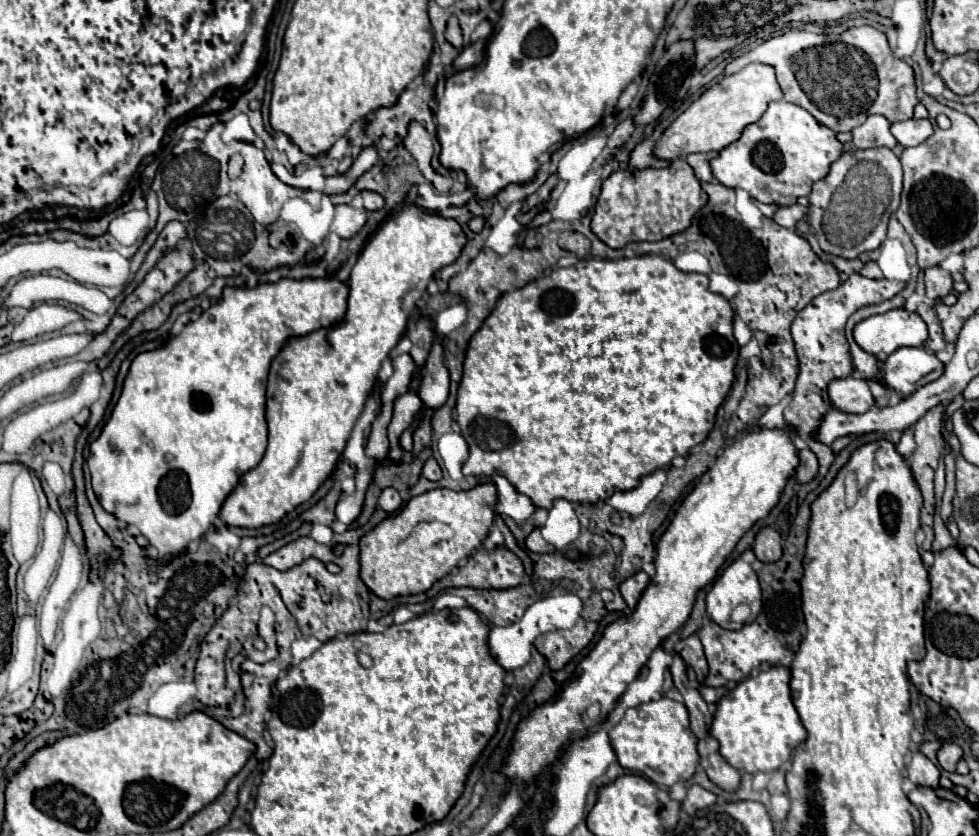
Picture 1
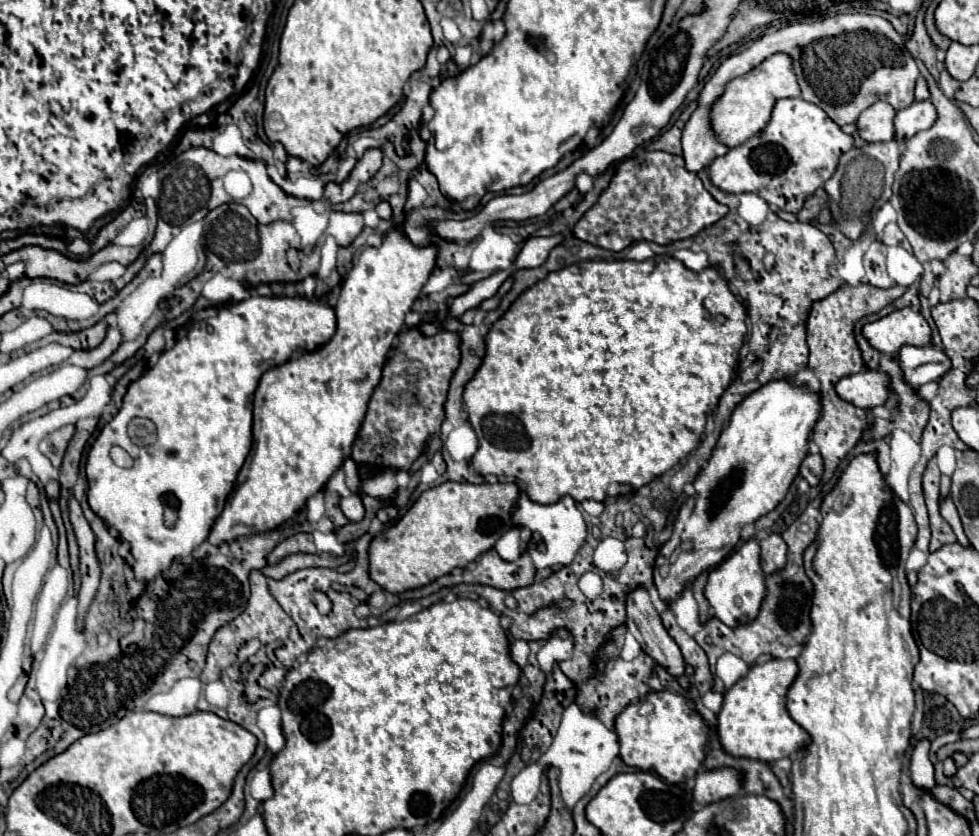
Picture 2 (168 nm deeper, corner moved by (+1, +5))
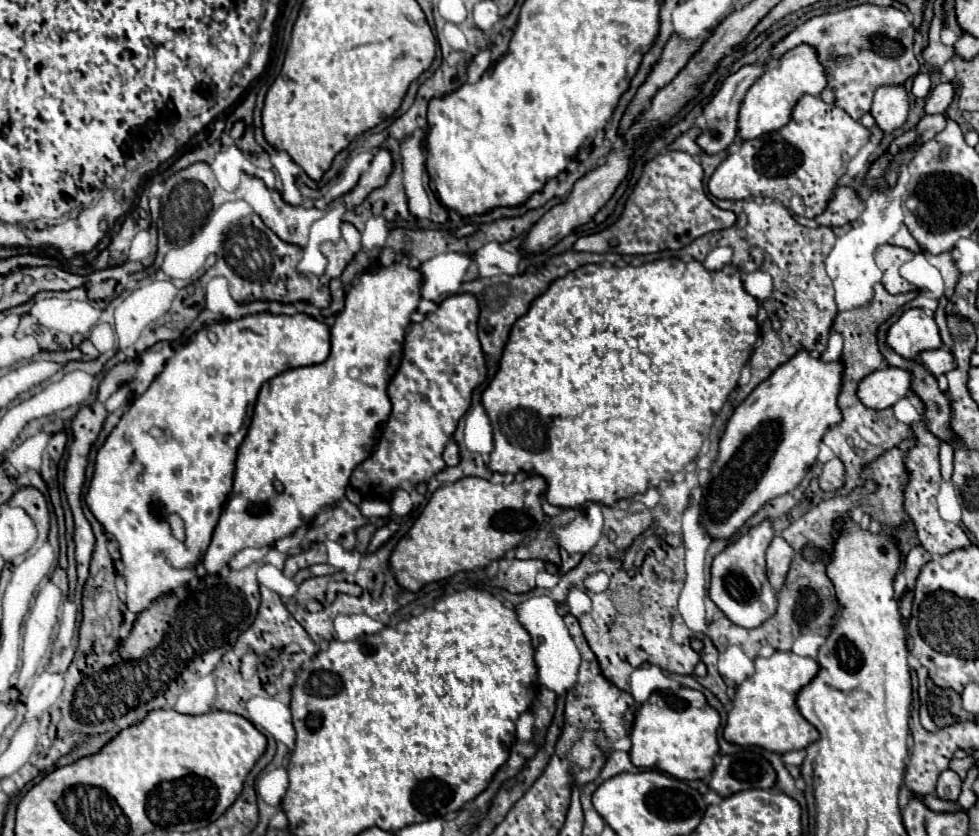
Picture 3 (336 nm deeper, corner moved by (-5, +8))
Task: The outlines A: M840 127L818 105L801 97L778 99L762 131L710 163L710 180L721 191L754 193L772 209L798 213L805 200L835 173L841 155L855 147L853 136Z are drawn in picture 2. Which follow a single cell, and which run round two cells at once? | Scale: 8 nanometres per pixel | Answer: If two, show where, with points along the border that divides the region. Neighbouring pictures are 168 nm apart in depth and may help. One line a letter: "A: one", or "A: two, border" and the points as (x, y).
A: one

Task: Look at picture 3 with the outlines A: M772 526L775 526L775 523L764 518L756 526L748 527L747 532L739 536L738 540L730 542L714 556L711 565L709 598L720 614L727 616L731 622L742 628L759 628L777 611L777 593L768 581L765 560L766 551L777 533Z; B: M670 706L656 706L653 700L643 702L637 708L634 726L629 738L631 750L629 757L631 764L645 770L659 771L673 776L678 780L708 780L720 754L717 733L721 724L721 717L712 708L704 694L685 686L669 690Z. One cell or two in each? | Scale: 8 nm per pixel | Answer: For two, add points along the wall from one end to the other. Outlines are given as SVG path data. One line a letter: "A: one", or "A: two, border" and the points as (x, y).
A: one
B: one

